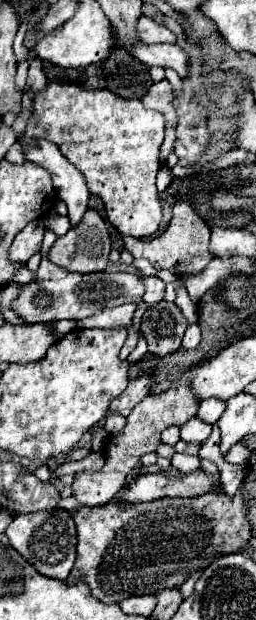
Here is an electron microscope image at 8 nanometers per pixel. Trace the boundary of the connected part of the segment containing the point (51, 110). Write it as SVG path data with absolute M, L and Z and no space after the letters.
M48 80L46 88L34 94L34 110L18 142L24 148L38 140L56 144L64 158L82 172L90 194L104 200L108 220L122 234L148 238L158 230L162 220L156 174L160 170L158 152L164 128L164 116L146 110L140 100L124 100L108 88Z

